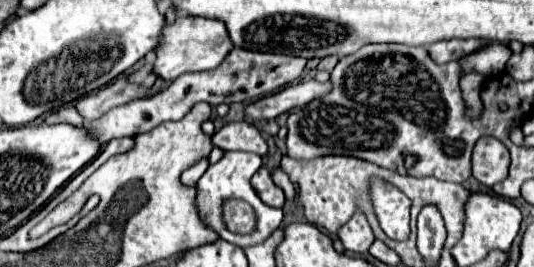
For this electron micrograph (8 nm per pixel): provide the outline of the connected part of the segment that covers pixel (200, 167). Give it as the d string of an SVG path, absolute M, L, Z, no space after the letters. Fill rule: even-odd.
M200 159L198 163L194 163L190 169L186 169L182 173L182 183L184 185L196 185L206 169L208 169L208 159Z

